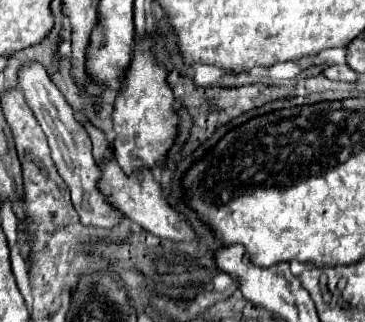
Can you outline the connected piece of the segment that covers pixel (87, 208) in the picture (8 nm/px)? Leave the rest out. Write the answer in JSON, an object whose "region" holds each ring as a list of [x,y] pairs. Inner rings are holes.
{"region":[[[31,63],[29,67],[23,67],[19,71],[19,87],[23,89],[27,105],[31,107],[43,133],[47,135],[53,163],[71,191],[71,201],[73,201],[75,211],[81,217],[81,223],[91,225],[91,227],[101,227],[101,229],[111,229],[111,227],[119,225],[123,215],[99,191],[101,171],[95,165],[95,159],[91,155],[91,139],[89,139],[87,131],[77,123],[73,109],[69,107],[69,103],[65,101],[61,91],[49,79],[45,67],[41,63]]]}

